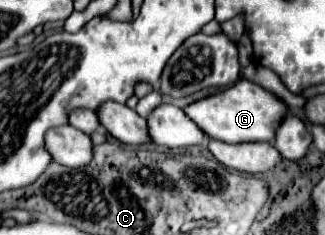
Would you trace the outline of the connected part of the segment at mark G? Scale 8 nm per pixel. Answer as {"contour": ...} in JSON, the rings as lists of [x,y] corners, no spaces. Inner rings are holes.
{"contour":[[[241,79],[233,87],[189,105],[185,113],[189,113],[189,117],[197,121],[197,125],[201,125],[201,129],[205,129],[211,139],[219,139],[225,143],[271,143],[275,141],[277,127],[289,115],[289,107],[275,93],[263,89],[257,83]]]}

